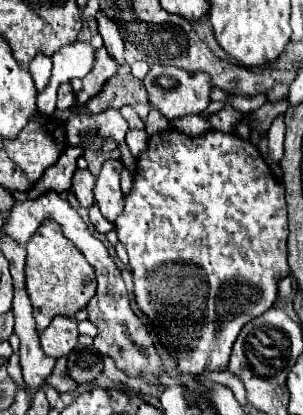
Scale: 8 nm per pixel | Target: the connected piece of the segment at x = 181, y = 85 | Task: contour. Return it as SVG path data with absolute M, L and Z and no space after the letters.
M153 65L151 71L145 75L143 79L147 93L149 93L149 101L155 109L159 109L169 121L175 117L183 117L183 115L199 115L207 109L209 105L209 93L213 89L211 85L211 77L203 75L203 73L187 73L183 69L177 67L165 67L165 65Z

